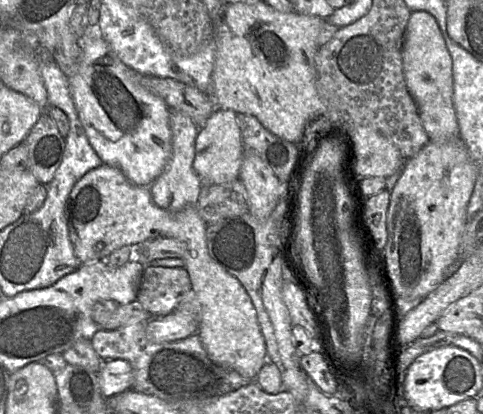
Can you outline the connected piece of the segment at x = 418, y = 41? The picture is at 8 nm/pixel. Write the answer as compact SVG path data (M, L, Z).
M425 11L412 12L402 47L403 72L422 126L430 141L446 142L460 137L453 104L452 59L436 20Z

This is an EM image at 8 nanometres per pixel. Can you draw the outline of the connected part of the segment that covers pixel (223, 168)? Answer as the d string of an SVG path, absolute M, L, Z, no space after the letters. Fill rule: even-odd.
M215 108L204 126L198 131L193 168L202 186L224 184L239 179L244 145L237 115L233 110Z

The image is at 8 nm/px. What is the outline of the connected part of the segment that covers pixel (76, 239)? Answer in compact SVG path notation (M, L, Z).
M103 164L88 171L74 185L66 202L66 217L69 238L74 253L82 265L105 260L124 246L139 247L155 238L175 238L181 241L185 245L185 253L182 257L185 262L184 267L188 271L192 290L202 309L197 334L205 351L215 364L255 381L268 359L256 310L242 284L210 256L206 243L207 223L200 216L196 206L188 206L176 212L163 210L153 202L149 187L137 186L131 183L118 167Z

